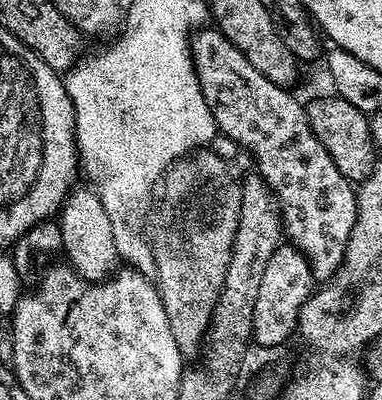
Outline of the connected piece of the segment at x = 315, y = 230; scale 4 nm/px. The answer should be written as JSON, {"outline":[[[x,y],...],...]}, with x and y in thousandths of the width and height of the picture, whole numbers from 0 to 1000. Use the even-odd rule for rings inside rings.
{"outline":[[[518,73],[503,88],[500,123],[526,228],[542,250],[542,270],[552,270],[552,290],[563,290],[571,328],[599,340],[623,368],[641,373],[644,365],[673,393],[670,433],[681,435],[725,493],[743,588],[764,613],[793,628],[822,698],[835,705],[861,703],[903,648],[906,610],[914,608],[935,548],[935,480],[927,463],[903,445],[856,370],[827,345],[806,305],[801,268],[788,255],[777,258],[749,218],[699,200],[678,170],[657,170],[657,150],[647,150],[647,140],[636,140],[615,110],[597,105],[576,75]]]}

